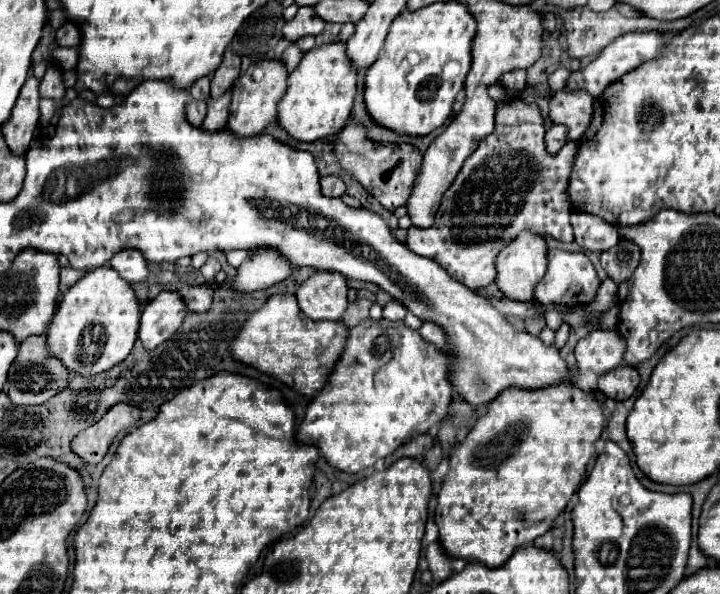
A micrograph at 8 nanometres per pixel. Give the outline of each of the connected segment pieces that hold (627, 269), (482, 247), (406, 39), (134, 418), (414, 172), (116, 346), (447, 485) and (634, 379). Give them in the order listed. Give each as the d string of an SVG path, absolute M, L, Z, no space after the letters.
M620 239L614 247L604 251L600 259L608 277L612 277L616 283L622 283L622 279L634 273L634 267L640 259L640 247L628 239Z
M514 99L508 105L498 105L496 129L482 143L478 143L476 151L464 161L458 177L442 197L440 209L434 217L434 225L426 229L420 227L408 229L406 239L408 249L420 257L436 261L442 269L450 273L450 277L458 279L466 287L478 289L490 285L496 279L496 257L506 245L510 245L512 239L516 239L520 231L552 235L554 239L564 243L574 241L570 225L570 215L574 213L574 209L568 199L568 181L580 143L570 141L562 147L562 151L550 155L544 145L544 135L546 125L542 111L536 103Z
M442 1L422 7L418 11L402 11L390 27L390 35L376 59L366 73L364 101L372 119L388 129L406 135L428 135L444 125L452 115L452 103L464 89L466 75L472 67L472 39L476 35L476 19L460 1Z
M116 403L106 411L106 415L98 423L78 433L78 437L72 441L72 451L80 455L88 465L102 461L114 437L120 431L136 427L140 423L140 415L142 415L140 407L130 403Z
M350 121L340 135L334 141L334 149L332 155L338 159L338 163L342 165L344 173L348 173L350 177L354 177L356 181L360 181L364 185L364 189L376 197L388 211L394 211L400 205L406 205L416 177L422 169L422 151L414 145L408 143L400 143L400 145L384 145L378 141L372 141L368 137L368 131L364 125Z
M112 267L92 269L64 293L46 333L48 349L74 373L102 373L130 355L138 339L140 315L142 309L134 287L120 279L118 271Z
M558 383L558 385L548 385L548 387L542 387L542 389L508 387L494 401L490 401L486 413L474 423L474 427L470 429L466 439L450 455L450 473L448 473L448 479L444 479L442 489L438 493L436 525L440 529L440 543L446 549L446 553L450 557L456 557L456 559L460 557L460 559L468 559L468 561L486 563L486 567L500 567L512 555L514 549L518 549L522 545L528 545L534 539L538 539L540 535L544 535L554 525L556 517L564 511L566 503L572 499L572 495L580 487L580 483L582 483L582 479L584 479L584 475L588 471L588 465L596 457L596 441L602 437L602 431L604 431L604 427L608 423L608 417L604 415L602 403L604 401L602 401L598 391L584 391L576 383Z
M620 365L614 371L604 373L600 377L598 391L604 393L606 397L624 401L624 399L628 399L636 391L638 383L640 383L638 371L634 367L630 367L630 365Z

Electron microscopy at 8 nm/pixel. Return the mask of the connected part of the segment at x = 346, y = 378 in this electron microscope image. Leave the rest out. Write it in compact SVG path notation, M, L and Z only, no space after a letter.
M366 319L350 329L342 359L334 367L326 387L308 405L306 417L298 427L298 441L320 447L320 455L340 471L358 473L362 469L370 469L378 459L392 455L400 445L416 435L428 433L432 425L438 425L448 417L454 391L448 379L448 367L448 351L424 341L424 337L410 329L404 321L394 323L392 329L392 321Z

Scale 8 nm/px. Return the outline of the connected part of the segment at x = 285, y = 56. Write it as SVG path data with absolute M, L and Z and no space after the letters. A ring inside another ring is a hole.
M290 45L290 47L282 53L282 61L286 63L286 69L288 69L288 71L292 71L292 69L300 63L302 55L304 55L304 53L302 53L296 45Z

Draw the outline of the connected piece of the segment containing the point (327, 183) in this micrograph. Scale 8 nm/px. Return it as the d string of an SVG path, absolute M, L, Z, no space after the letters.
M329 175L320 179L321 192L328 197L340 197L346 191L346 185L340 177Z

